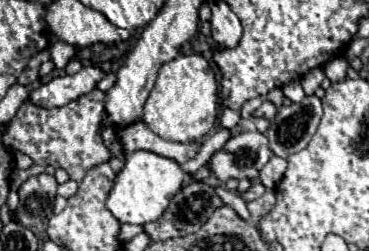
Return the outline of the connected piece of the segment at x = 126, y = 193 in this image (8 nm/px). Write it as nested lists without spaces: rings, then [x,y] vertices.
[[[138,150],[128,154],[124,170],[116,176],[114,186],[108,194],[106,208],[122,222],[122,224],[148,224],[158,220],[168,208],[174,194],[180,190],[186,180],[186,172],[172,158],[164,158],[154,152]]]

